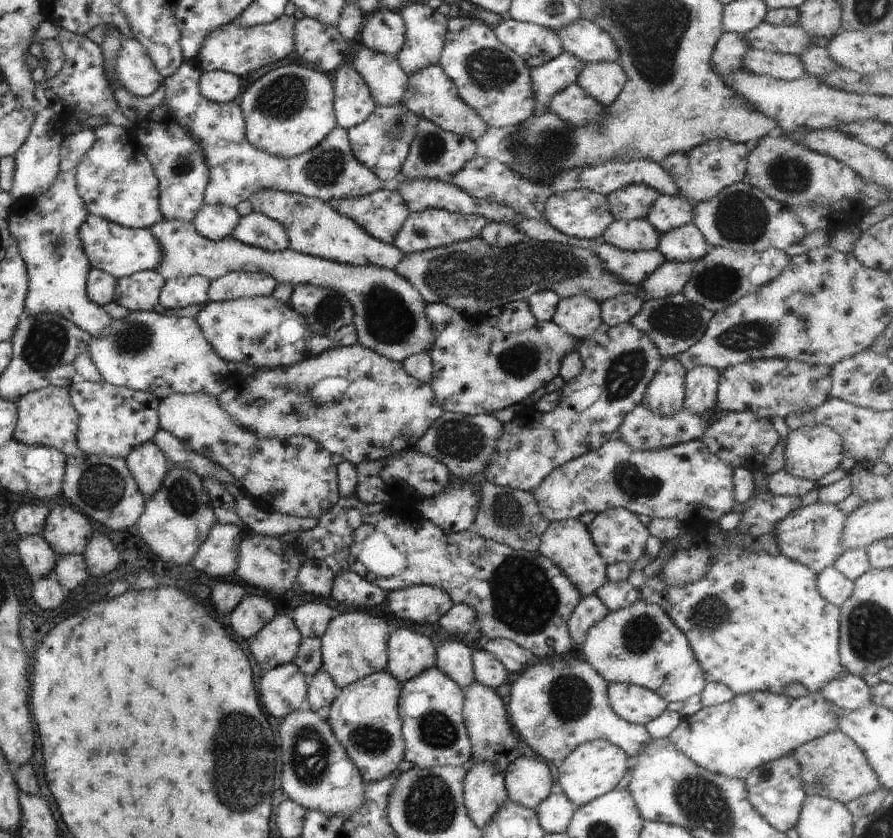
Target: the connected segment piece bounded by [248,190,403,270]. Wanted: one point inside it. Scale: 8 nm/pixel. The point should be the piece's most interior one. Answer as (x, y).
(312, 227)

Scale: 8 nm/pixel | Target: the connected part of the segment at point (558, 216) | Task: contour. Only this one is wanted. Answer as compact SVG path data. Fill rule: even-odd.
M583 189L549 194L543 202L543 218L556 232L580 240L600 239L605 228L614 220L607 209L605 196Z

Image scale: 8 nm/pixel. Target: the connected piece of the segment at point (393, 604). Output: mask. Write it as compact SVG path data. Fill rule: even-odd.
M411 586L389 592L386 596L389 612L413 624L433 624L451 608L451 598L433 586Z

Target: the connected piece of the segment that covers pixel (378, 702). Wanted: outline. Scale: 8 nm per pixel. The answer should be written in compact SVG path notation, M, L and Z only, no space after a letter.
M377 670L341 688L333 702L324 709L333 736L345 748L347 759L358 771L362 782L385 778L397 769L400 760L404 760L401 720L397 716L400 691L401 683L389 672Z

